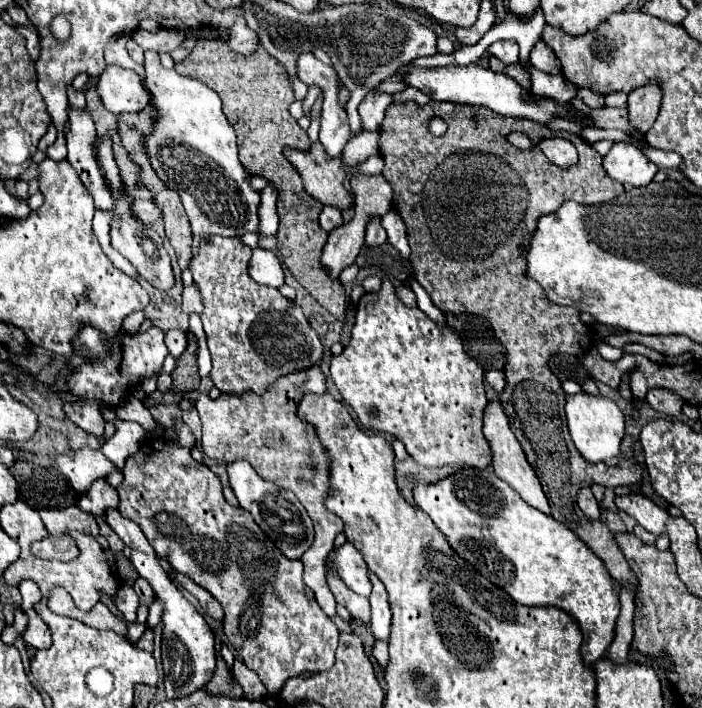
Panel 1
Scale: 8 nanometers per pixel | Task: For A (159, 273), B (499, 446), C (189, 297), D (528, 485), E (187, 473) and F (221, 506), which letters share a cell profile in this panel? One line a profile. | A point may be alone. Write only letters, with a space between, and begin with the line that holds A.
A
B D
C
E F

